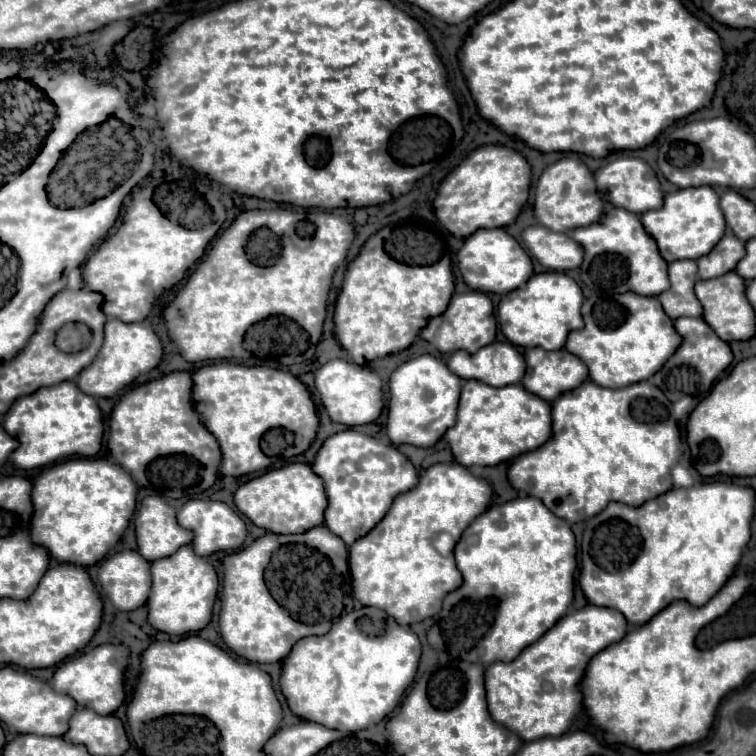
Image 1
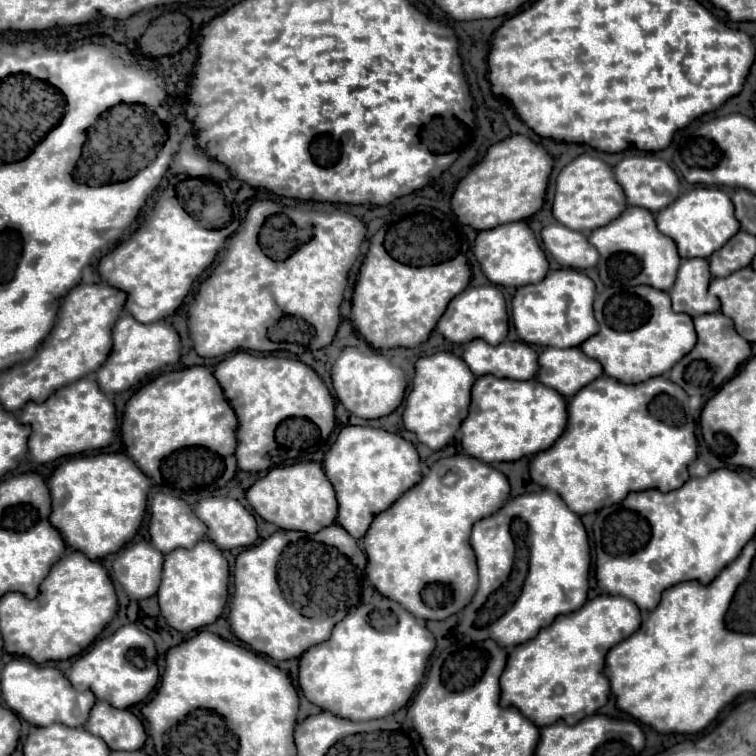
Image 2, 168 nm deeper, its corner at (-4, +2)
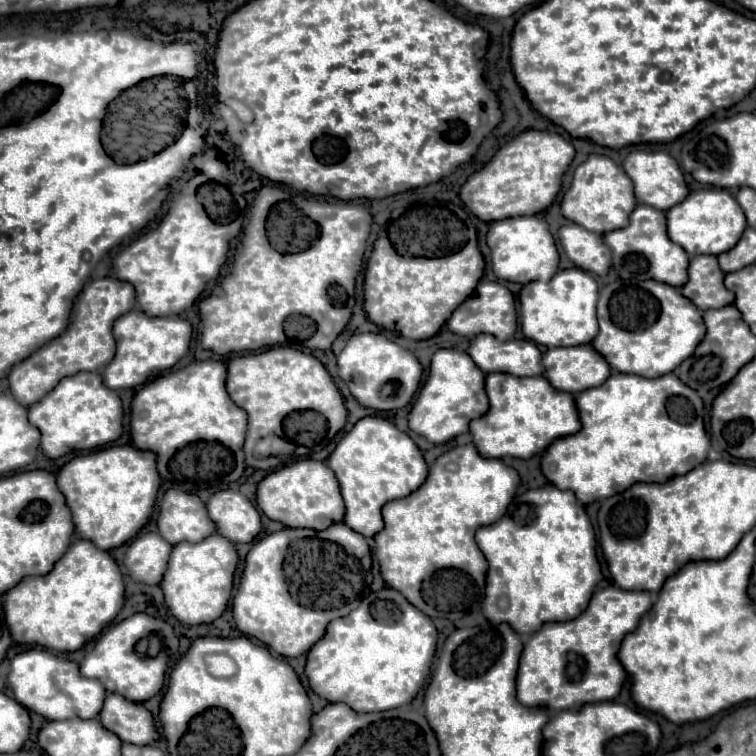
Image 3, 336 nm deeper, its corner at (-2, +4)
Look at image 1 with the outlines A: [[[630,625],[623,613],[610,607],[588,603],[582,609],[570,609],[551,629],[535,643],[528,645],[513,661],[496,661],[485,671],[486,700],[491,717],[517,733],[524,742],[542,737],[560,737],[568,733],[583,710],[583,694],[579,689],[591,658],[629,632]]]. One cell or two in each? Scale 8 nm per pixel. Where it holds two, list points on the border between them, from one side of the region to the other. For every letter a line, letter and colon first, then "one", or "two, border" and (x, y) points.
A: one

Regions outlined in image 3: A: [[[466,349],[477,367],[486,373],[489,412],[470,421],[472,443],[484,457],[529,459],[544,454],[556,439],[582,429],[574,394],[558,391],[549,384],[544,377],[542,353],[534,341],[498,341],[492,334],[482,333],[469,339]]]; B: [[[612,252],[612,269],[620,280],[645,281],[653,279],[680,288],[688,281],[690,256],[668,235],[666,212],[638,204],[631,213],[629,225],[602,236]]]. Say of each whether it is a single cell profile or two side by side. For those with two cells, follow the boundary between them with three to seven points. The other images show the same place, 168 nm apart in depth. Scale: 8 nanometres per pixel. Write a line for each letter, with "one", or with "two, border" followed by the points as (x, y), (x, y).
A: two, border (486, 374), (498, 371), (509, 372), (518, 376), (543, 375)
B: one

